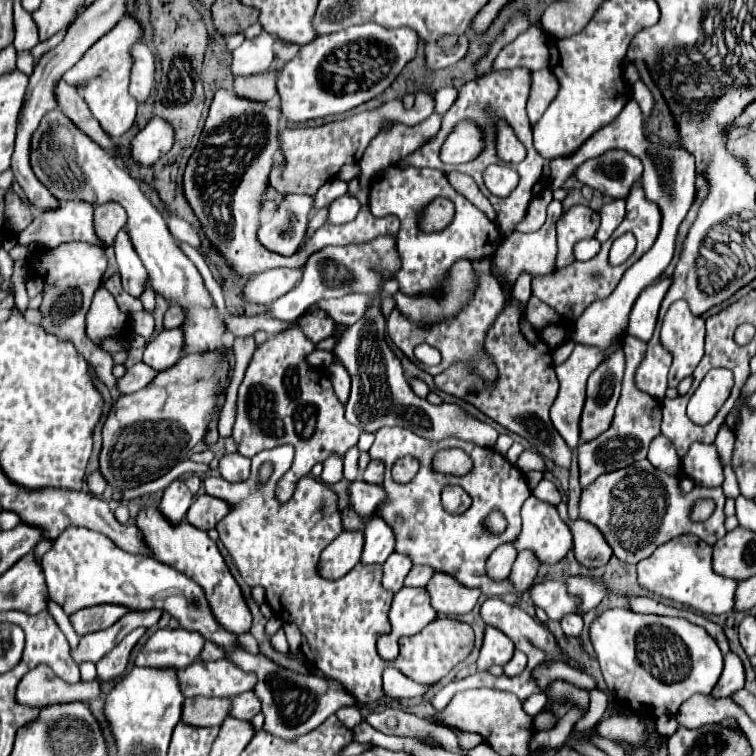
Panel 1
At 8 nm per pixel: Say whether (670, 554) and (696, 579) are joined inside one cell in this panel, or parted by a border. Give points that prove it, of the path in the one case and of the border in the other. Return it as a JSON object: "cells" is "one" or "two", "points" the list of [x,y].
{"cells":"one","points":[[687,562]]}

